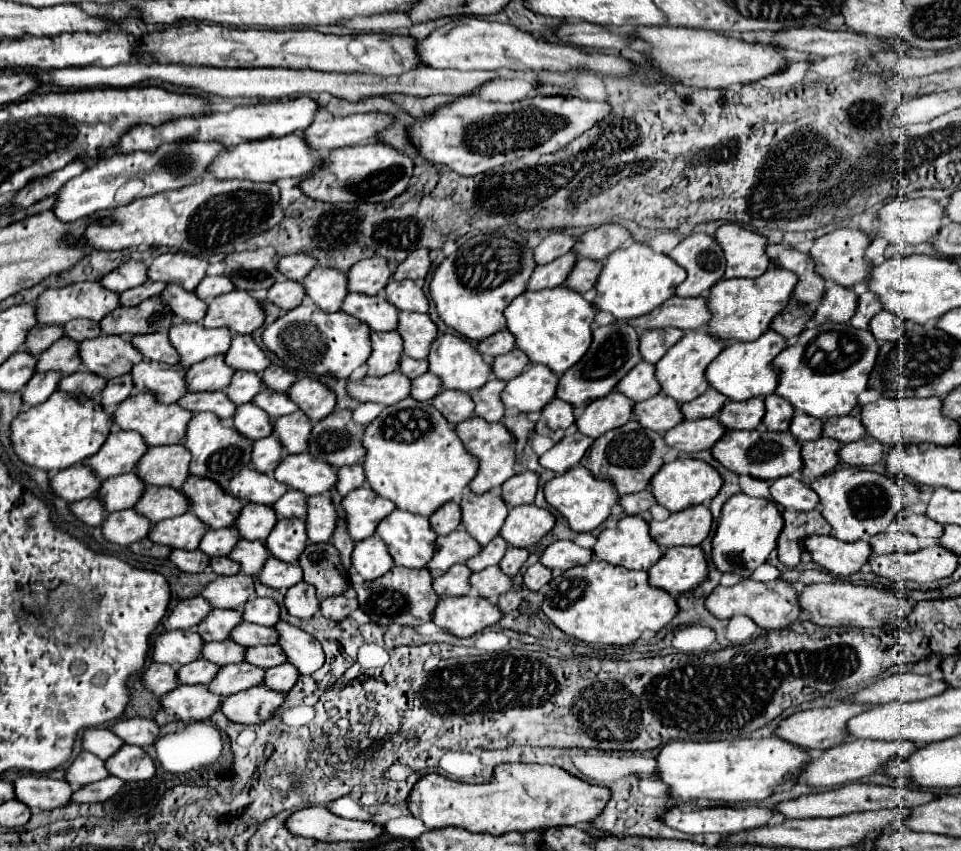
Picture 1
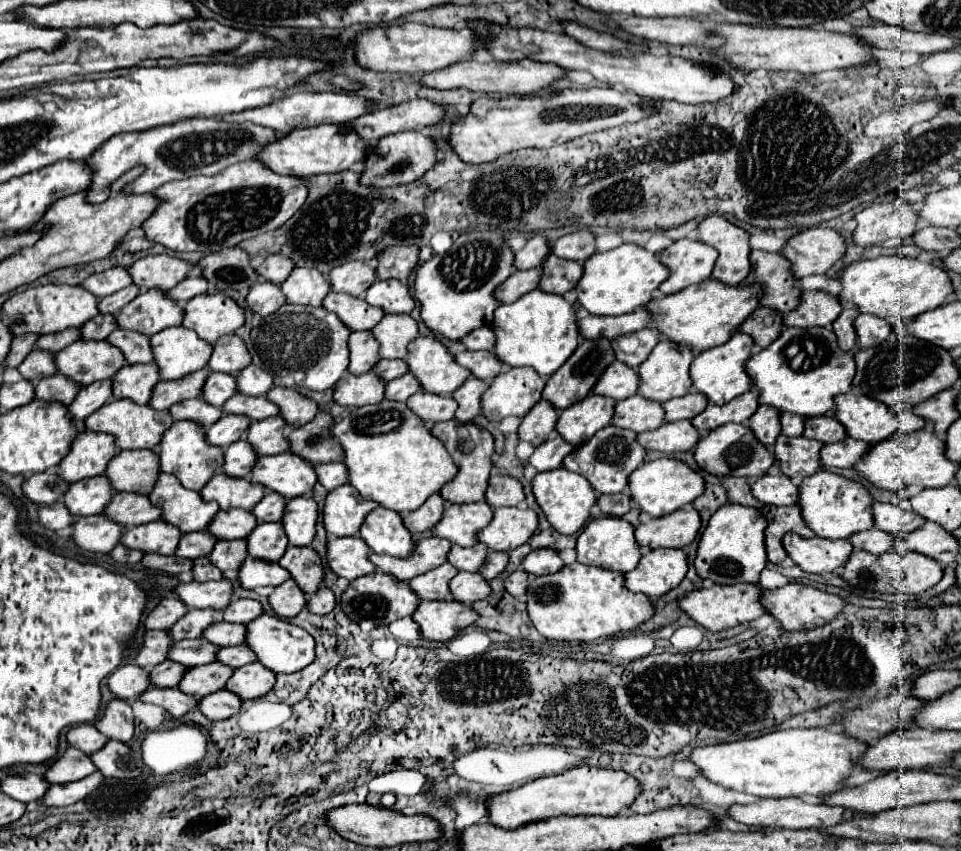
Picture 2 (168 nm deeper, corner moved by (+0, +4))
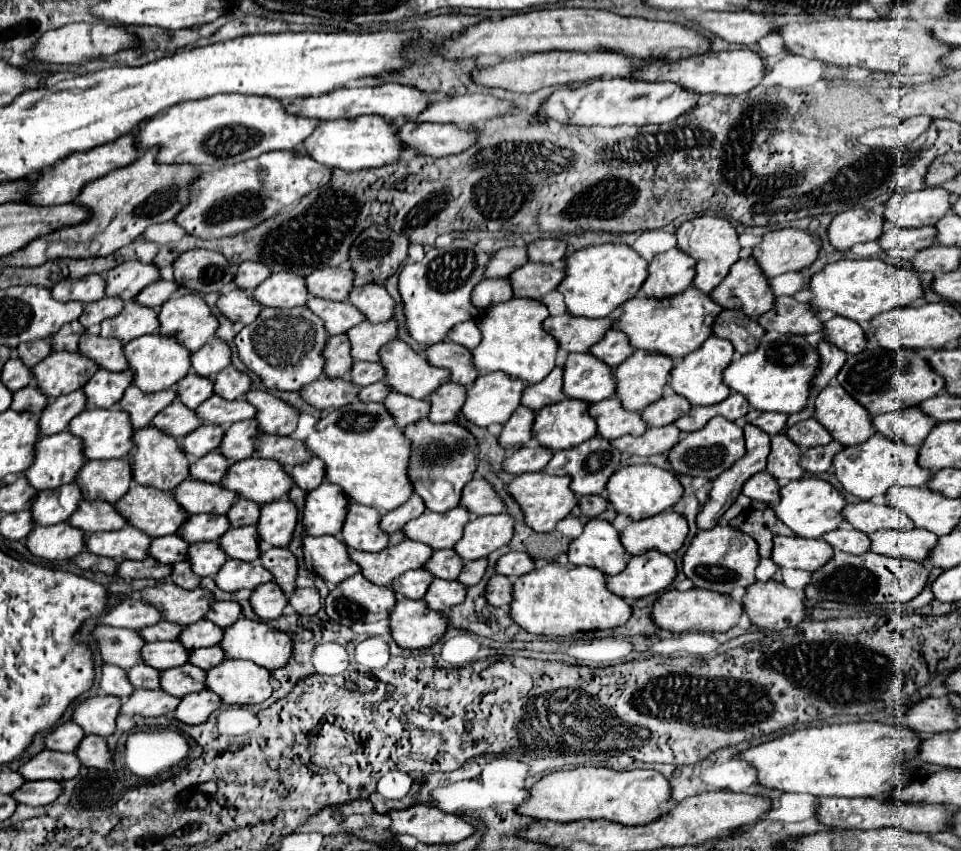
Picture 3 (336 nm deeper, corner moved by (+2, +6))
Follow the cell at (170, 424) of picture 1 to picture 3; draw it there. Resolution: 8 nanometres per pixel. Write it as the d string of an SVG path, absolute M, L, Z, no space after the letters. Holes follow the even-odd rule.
M85 409L77 417L69 421L69 433L79 437L83 441L83 457L87 461L91 459L129 459L129 435L133 435L133 429L129 427L129 415L123 411L113 409Z

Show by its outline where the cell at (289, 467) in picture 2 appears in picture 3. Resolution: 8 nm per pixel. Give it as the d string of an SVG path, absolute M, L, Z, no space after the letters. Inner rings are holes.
M249 457L233 463L219 485L237 493L241 499L263 505L285 497L293 487L293 479L289 479L287 471L277 467L271 459Z

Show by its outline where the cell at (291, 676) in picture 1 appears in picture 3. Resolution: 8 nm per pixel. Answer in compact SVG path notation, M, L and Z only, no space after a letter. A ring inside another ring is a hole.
M223 659L209 669L205 687L219 695L223 705L263 703L273 691L269 671L243 659Z

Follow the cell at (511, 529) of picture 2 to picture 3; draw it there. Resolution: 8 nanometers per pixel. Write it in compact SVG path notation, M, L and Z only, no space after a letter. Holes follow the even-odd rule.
M505 513L483 515L481 519L471 517L465 525L461 541L455 543L453 551L463 561L475 561L487 557L495 549L507 545L513 537L513 519Z

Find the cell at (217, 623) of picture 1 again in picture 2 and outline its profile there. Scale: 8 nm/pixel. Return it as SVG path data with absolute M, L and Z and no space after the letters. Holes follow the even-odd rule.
M189 609L185 617L181 617L169 631L173 639L191 639L191 637L203 637L203 631L215 623L213 615L215 609Z

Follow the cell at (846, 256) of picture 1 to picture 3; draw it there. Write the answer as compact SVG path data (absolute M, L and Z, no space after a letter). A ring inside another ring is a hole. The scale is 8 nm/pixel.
M779 229L765 233L761 243L753 247L751 257L765 277L775 277L809 267L817 259L819 247L819 239L801 229Z

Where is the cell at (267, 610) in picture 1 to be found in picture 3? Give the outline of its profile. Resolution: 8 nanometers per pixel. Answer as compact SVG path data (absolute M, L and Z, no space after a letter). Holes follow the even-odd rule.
M215 601L215 603L211 603L205 619L213 621L217 627L225 629L231 623L235 623L239 619L239 615L241 615L241 607L237 601Z

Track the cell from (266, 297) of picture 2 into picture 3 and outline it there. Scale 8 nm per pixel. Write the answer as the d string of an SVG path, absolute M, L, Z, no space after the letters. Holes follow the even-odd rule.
M233 289L231 293L225 293L217 299L217 309L221 315L225 315L231 323L243 323L249 325L253 319L257 319L261 307L249 299L249 293L243 293L241 289Z

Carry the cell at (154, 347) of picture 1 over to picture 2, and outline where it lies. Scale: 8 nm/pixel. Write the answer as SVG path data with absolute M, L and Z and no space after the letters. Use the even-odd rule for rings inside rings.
M115 329L107 337L107 341L117 345L123 351L125 361L131 363L131 365L133 363L153 363L155 361L149 337L143 335L143 333L135 333L135 331L129 331L129 329Z

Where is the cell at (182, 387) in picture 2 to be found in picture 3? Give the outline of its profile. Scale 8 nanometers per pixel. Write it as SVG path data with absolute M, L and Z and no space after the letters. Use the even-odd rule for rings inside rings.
M131 385L123 393L123 397L117 403L117 407L119 407L119 411L129 413L131 427L137 431L137 429L147 427L151 423L151 419L159 411L163 411L175 397L177 397L175 389L155 391L153 395L141 395L141 391L133 391L133 385Z

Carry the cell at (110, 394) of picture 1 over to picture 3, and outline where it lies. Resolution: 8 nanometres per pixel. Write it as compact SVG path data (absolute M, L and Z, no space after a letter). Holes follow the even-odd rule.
M81 389L73 391L73 395L61 395L61 399L47 403L47 407L41 411L39 433L47 437L65 431L69 419L79 415L83 409L85 409L85 395Z

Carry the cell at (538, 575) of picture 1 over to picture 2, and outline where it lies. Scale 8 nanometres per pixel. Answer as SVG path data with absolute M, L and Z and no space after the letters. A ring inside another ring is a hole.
M517 569L505 579L505 589L515 597L523 597L527 593L527 577L529 575L523 569Z

